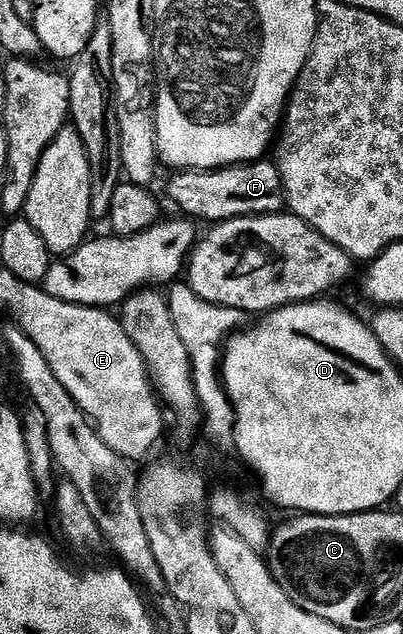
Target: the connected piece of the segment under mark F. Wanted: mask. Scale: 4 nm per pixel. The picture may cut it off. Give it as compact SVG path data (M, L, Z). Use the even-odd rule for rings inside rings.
M264 157L254 163L217 167L214 171L180 170L167 183L167 195L192 220L208 219L208 224L226 219L245 219L249 215L278 215L284 210L285 196L278 162Z

